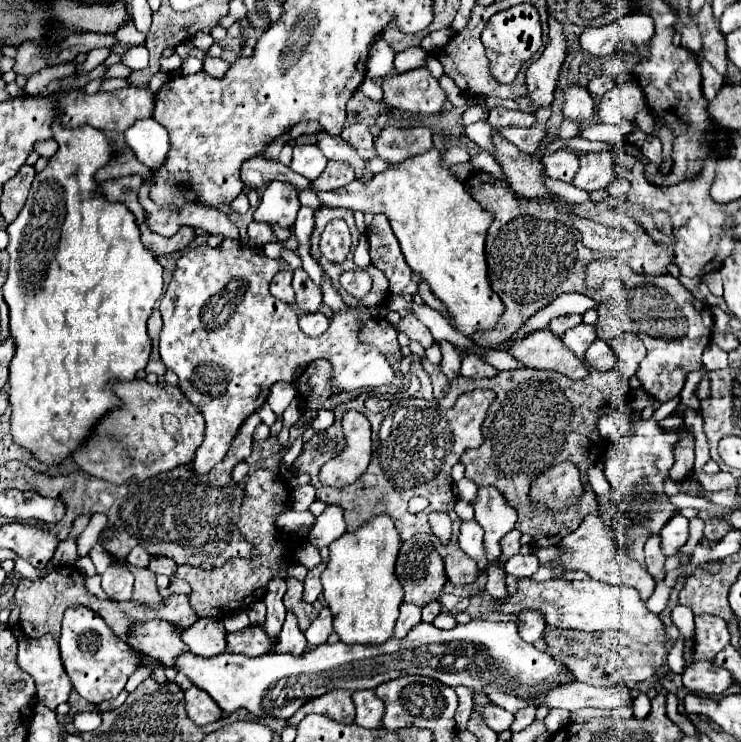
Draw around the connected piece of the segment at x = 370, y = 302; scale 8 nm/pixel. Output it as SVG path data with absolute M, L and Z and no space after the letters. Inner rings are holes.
M368 266L367 271L370 272L370 276L372 276L372 280L374 280L374 290L372 290L372 294L368 294L366 298L364 298L364 304L366 306L380 306L380 304L384 304L386 300L388 300L388 294L390 294L390 290L388 290L388 280L384 278L384 274L376 268L376 266Z

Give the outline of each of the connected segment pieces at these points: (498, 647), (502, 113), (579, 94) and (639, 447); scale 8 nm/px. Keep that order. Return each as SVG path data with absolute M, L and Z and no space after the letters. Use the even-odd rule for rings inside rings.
M420 622L416 628L412 628L412 632L408 632L406 638L390 638L380 646L360 648L348 646L344 642L320 644L306 650L302 656L272 652L248 658L224 652L212 660L204 660L186 652L178 660L178 670L184 672L192 684L208 692L220 710L228 714L246 710L250 716L262 720L290 718L304 702L330 690L374 690L384 682L408 674L426 676L452 688L466 686L476 694L488 696L492 704L512 714L526 708L532 698L524 686L506 688L506 680L554 680L554 674L570 674L570 680L576 680L564 664L544 656L544 652L540 652L540 648L534 644L524 642L518 636L514 622L478 622L478 634L476 630L466 632L470 626L472 622L464 624L464 628L458 624L458 628L452 630L438 630L434 624ZM476 664L478 674L464 674Z
M492 108L488 116L488 124L494 130L502 130L508 126L532 126L534 124L534 114L532 112L518 112L518 110L508 110L508 108Z
M566 86L564 88L564 102L562 102L562 114L572 120L590 122L594 116L594 100L588 94L584 86Z
M678 398L658 406L650 420L642 420L640 412L634 412L632 430L620 442L612 444L610 452L606 454L604 474L610 482L610 490L604 496L596 498L596 502L598 502L596 514L608 528L612 528L618 548L622 550L622 556L628 556L632 552L632 544L638 536L658 534L660 528L678 512L678 508L670 502L670 496L664 492L664 482L670 478L670 468L674 464L674 446L678 444L680 434L678 434L678 430L662 430L656 424L658 420L670 416L676 408L678 408ZM616 504L622 512L626 512L630 516L632 522L636 516L640 516L640 514L644 516L646 512L648 512L648 520L642 524L632 524L632 528L628 528L628 530L616 530L612 524Z

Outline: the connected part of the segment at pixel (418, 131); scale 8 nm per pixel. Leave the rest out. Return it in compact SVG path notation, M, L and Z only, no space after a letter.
M424 126L418 128L384 128L374 140L376 152L388 162L404 162L416 154L424 154L432 148L433 131Z

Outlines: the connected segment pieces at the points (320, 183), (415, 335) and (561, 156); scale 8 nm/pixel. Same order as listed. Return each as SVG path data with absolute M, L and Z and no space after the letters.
M330 160L326 170L310 184L314 190L320 190L320 192L328 192L328 190L336 190L340 186L346 186L354 180L352 176L352 168L348 168L348 164L340 164L340 162L334 162Z
M406 314L394 328L396 328L398 332L406 334L410 340L420 342L424 348L428 348L428 346L434 344L434 338L432 338L430 330L428 330L414 314Z
M556 150L554 154L544 156L544 166L546 166L546 174L550 178L570 182L578 168L578 156L570 150Z

